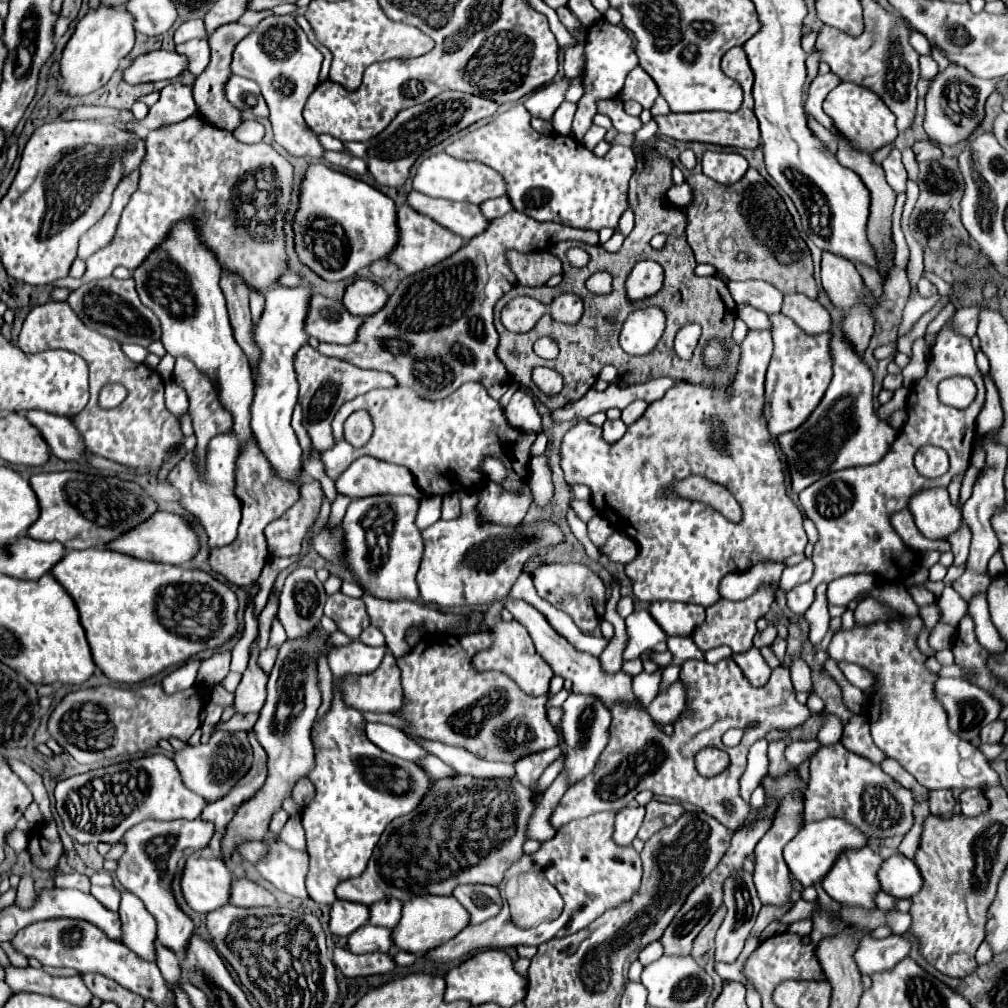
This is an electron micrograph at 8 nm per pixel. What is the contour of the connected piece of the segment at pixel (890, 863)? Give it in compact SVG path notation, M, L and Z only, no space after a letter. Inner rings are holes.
M896 853L884 861L884 865L878 871L878 879L880 879L882 891L886 891L898 899L906 899L906 897L910 899L924 885L918 865L900 853Z

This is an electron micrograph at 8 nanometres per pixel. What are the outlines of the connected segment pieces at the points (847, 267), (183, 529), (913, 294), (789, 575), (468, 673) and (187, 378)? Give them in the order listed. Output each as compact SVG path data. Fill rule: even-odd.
M824 251L822 255L820 277L822 277L822 287L828 293L830 301L844 311L852 307L856 299L860 299L858 295L864 293L864 281L856 271L854 263L830 251Z
M158 511L156 515L152 515L152 519L148 519L148 523L144 523L144 527L136 527L136 531L122 535L120 539L116 539L116 543L110 543L108 549L114 549L120 553L138 557L138 559L146 559L146 561L182 565L196 557L196 553L200 551L200 541L198 541L198 533L184 517L166 513L166 511Z
M910 291L908 295L908 301L906 301L906 307L904 307L904 313L902 313L902 323L898 327L898 337L904 337L906 333L910 333L910 329L914 327L914 323L926 313L930 311L936 301L940 299L940 295L934 295L934 297L920 297L918 291Z
M804 559L798 565L786 567L784 573L782 573L782 579L780 579L780 589L786 591L786 593L792 591L796 585L806 583L812 577L812 571L814 571L814 565L812 565L810 559Z
M426 633L420 639L420 643L408 655L404 655L404 659L398 659L398 667L402 671L402 687L406 695L402 717L412 723L410 729L404 729L406 733L414 735L416 739L432 739L432 741L464 747L482 759L504 761L504 763L514 763L518 755L530 755L532 751L542 751L542 749L558 745L558 735L546 717L548 697L526 695L520 687L516 687L516 683L508 675L500 671L480 673L472 667L472 657L488 649L491 644L490 635L456 637L456 635L428 635ZM498 701L504 703L502 709L498 709Z
M178 357L172 377L188 395L188 409L192 413L194 433L198 437L196 451L204 455L204 447L208 445L208 441L232 427L230 415L224 411L224 407L220 407L218 391L212 381L204 373L196 371L196 365L192 361Z

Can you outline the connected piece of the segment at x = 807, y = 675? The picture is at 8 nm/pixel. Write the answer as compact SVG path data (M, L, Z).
M797 658L793 661L790 671L791 679L796 692L811 691L811 669L802 658Z

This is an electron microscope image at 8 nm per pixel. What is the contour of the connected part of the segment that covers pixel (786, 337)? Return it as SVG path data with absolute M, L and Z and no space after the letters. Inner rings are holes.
M770 315L774 355L765 378L766 405L764 415L768 419L770 433L782 435L798 429L810 413L818 407L824 397L826 387L832 379L832 359L830 359L830 333L808 335L800 331L786 315Z

